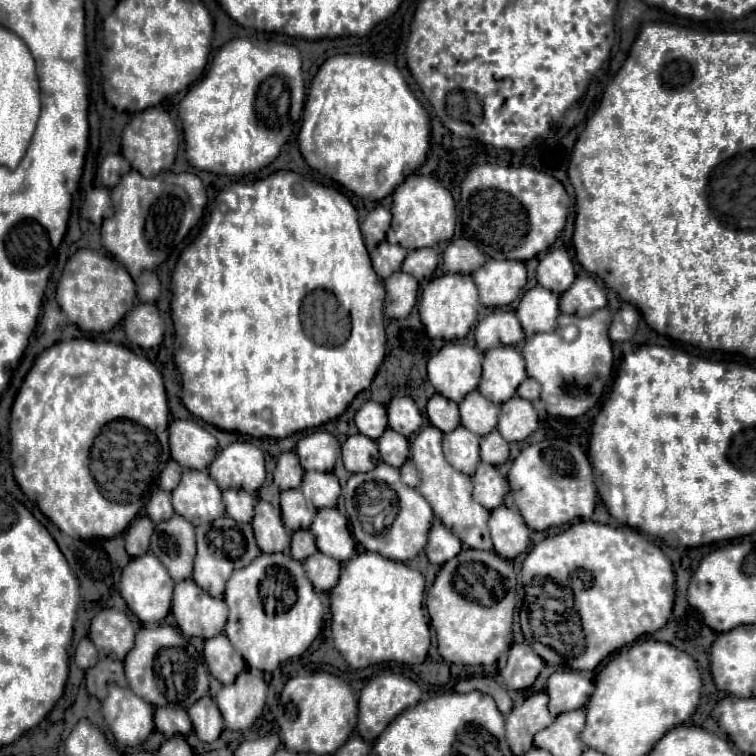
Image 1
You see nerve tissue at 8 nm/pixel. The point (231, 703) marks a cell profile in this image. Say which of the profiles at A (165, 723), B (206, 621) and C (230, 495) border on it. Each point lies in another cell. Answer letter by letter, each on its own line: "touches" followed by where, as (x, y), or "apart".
A: apart
B: apart
C: apart

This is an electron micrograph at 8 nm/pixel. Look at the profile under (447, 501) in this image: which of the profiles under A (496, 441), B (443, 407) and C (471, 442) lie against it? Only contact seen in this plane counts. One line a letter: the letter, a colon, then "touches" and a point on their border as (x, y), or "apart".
A: apart
B: touches (436, 427)
C: touches (448, 462)

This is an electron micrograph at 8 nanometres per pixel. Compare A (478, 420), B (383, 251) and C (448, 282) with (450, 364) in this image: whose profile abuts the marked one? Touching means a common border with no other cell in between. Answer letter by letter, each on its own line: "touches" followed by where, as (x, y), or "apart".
A: touches (467, 395)
B: apart
C: touches (456, 340)

